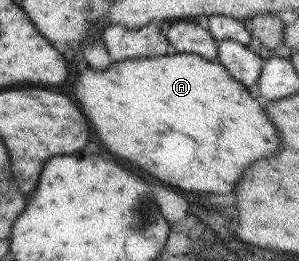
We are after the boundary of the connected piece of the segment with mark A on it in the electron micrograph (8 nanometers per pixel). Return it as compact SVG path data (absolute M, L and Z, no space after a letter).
M176 53L175 55L151 57L151 58L135 58L135 60L125 60L125 62L115 62L111 64L107 70L99 72L99 70L91 70L85 68L75 84L73 84L73 94L75 100L79 102L85 118L89 118L89 124L93 128L93 132L97 134L97 138L107 146L107 150L115 156L119 156L121 160L127 162L141 162L141 164L131 164L135 168L139 168L141 172L147 172L151 176L157 176L157 180L169 184L169 186L177 186L181 190L189 190L189 192L217 192L217 194L231 194L235 190L235 182L241 178L243 170L259 160L259 158L267 158L269 154L279 150L279 138L277 138L277 130L273 128L273 124L269 122L265 110L260 104L249 94L249 89L241 86L237 79L234 79L228 70L222 64L214 61L205 60L198 54Z

